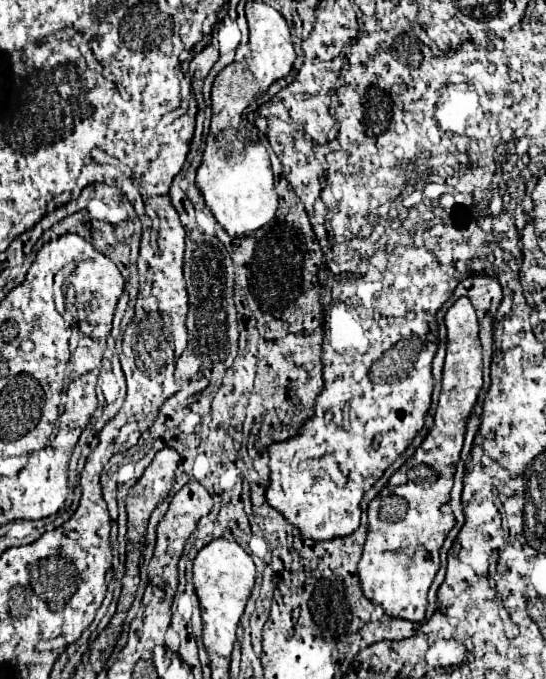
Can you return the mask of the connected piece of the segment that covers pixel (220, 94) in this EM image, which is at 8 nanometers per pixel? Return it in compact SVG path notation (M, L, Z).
M247 2L245 16L249 24L251 54L239 64L225 66L213 82L213 118L209 136L205 140L203 162L197 168L195 176L195 184L207 208L211 210L215 220L225 228L225 232L233 238L253 234L255 230L271 222L277 212L277 194L273 190L269 154L265 146L259 142L257 134L253 136L253 132L249 132L243 126L241 114L255 98L265 94L275 80L287 76L295 60L289 26L275 8L263 2Z

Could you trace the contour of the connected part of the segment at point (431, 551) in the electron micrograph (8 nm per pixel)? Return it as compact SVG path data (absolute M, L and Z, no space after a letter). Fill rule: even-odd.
M459 298L447 310L445 326L447 356L443 366L441 398L435 410L435 424L415 454L389 478L381 490L381 496L377 494L369 502L369 532L357 566L365 598L381 606L387 616L409 622L421 622L425 618L427 592L439 570L439 550L445 536L455 526L455 516L447 506L449 492L463 446L467 418L483 384L479 322L469 298Z

